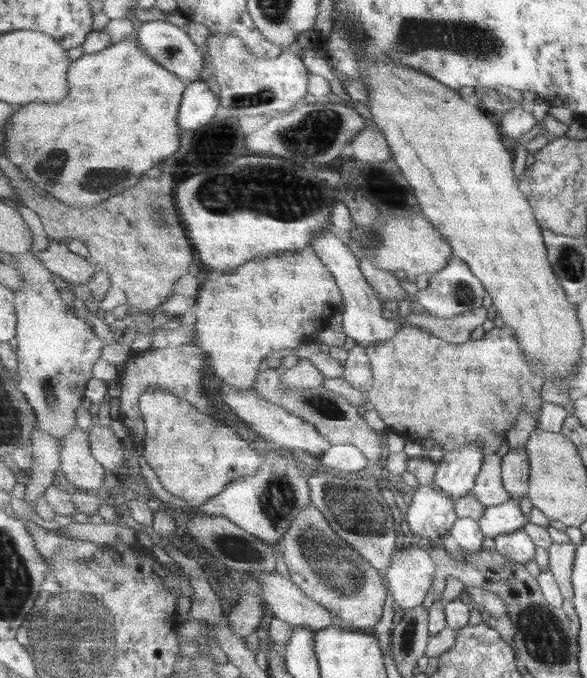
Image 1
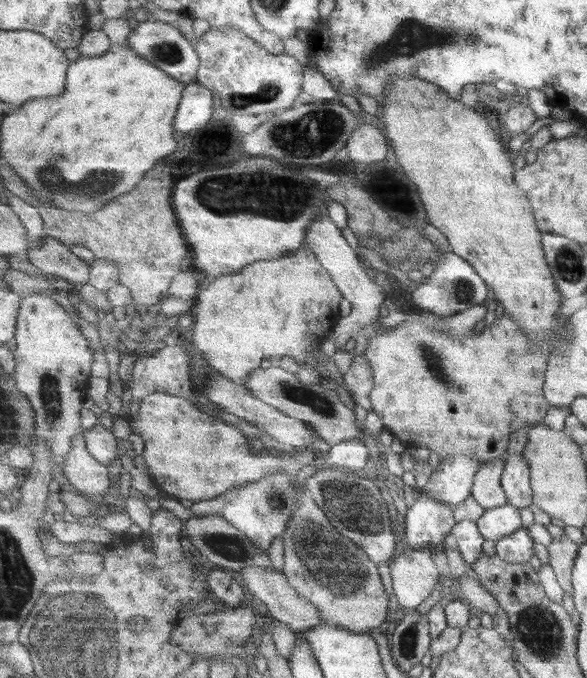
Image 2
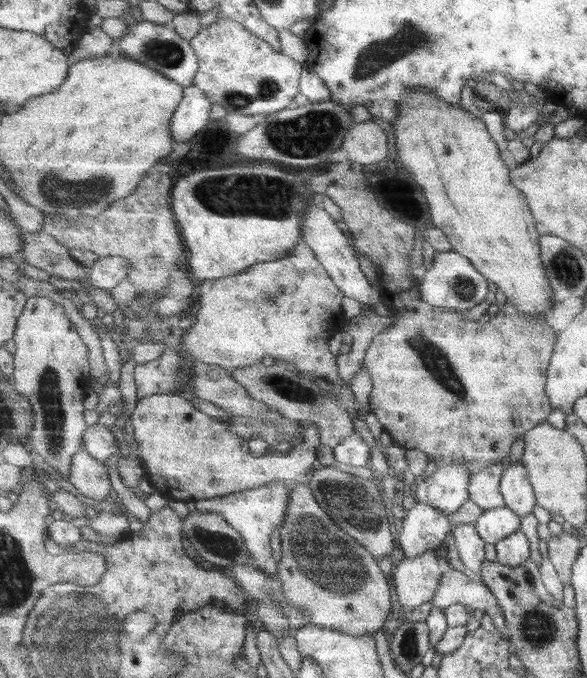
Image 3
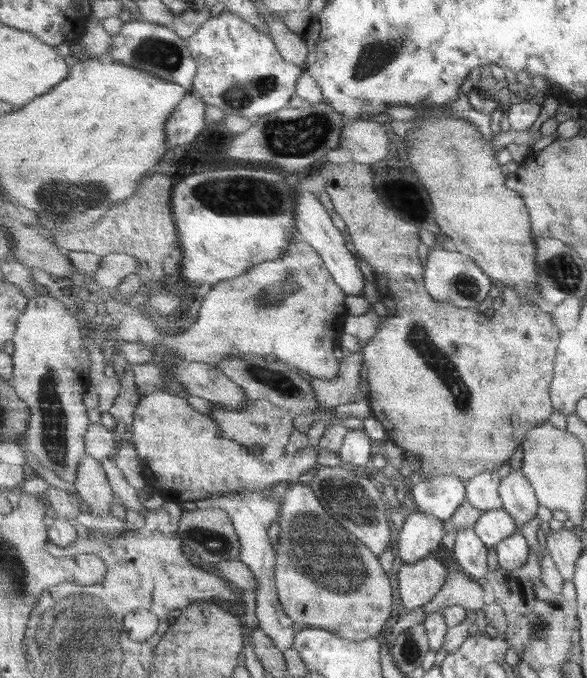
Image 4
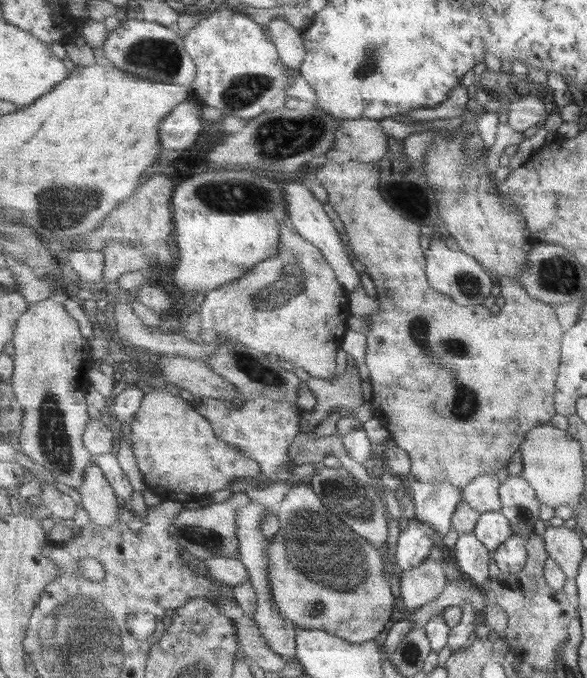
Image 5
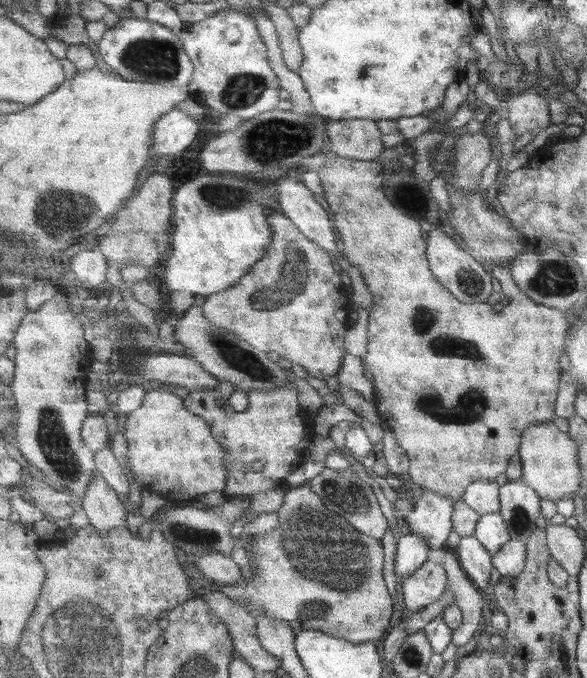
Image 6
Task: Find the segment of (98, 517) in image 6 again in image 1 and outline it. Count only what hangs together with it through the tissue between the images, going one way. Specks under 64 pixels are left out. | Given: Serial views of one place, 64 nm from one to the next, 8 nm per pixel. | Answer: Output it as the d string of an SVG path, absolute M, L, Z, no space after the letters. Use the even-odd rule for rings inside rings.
M75 426L63 438L60 471L73 490L92 493L104 486L108 470L93 457L89 436L90 432Z

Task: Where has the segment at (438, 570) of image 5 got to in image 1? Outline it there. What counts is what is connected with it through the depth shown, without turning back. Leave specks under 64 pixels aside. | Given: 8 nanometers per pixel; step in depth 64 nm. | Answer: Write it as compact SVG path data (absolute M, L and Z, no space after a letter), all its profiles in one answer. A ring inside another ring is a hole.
M407 544L398 550L393 557L391 567L386 571L387 582L397 605L401 608L413 608L421 606L431 590L433 578L435 578L437 565L431 556L429 548L425 544Z

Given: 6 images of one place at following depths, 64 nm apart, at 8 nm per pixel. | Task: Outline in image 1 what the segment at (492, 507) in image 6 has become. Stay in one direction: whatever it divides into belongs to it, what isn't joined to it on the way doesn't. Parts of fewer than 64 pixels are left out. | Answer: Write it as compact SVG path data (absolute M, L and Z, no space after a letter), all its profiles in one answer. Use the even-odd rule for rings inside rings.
M486 456L480 476L472 490L473 495L487 507L500 506L511 500L509 491L505 488L502 477L504 458L501 456Z

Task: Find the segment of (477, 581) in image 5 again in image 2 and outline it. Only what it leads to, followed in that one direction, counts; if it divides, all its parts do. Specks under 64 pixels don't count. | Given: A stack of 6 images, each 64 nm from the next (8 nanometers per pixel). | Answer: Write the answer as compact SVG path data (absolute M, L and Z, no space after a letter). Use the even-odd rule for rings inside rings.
M471 520L458 522L451 534L456 539L460 554L468 567L480 559L486 538L481 534L477 522Z

